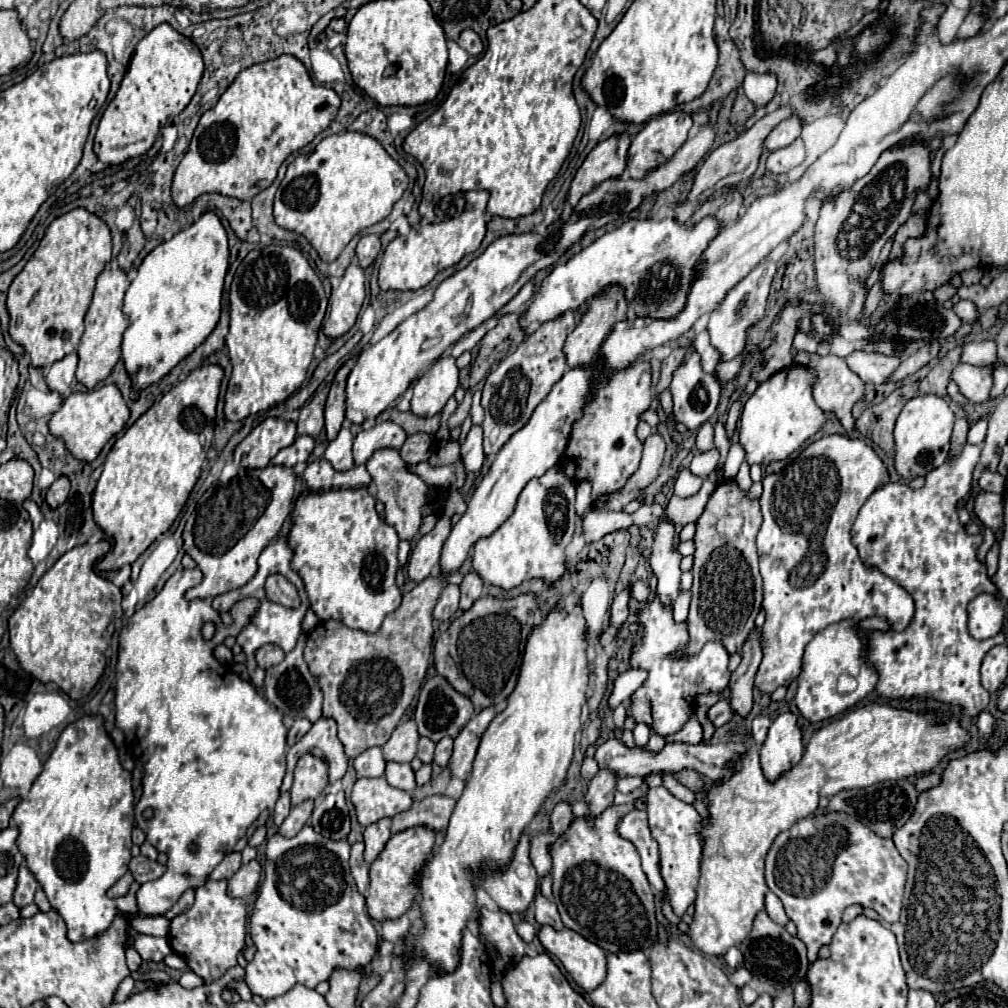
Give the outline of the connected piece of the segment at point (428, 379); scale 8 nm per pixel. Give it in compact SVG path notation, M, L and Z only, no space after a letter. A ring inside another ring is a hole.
M445 354L425 370L417 384L413 384L411 412L421 418L439 414L457 388L459 370L455 366L455 358Z

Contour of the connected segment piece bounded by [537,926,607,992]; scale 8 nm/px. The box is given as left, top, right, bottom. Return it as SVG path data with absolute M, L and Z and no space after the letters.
M543 926L537 936L543 948L561 960L569 976L583 990L591 992L605 980L607 952L601 946L569 928L553 930L551 926Z

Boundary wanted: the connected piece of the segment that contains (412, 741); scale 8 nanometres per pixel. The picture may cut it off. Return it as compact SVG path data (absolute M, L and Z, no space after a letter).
M415 720L401 722L393 730L387 744L383 746L385 760L387 762L411 762L417 750L417 740L419 740L419 734L417 734Z

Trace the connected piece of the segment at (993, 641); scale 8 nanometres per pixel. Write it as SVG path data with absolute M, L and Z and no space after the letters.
M967 444L963 452L955 458L947 458L947 462L933 472L925 476L925 486L919 490L913 490L905 484L883 484L877 488L867 502L861 506L857 520L853 524L853 544L859 550L861 562L871 564L871 568L877 568L881 574L895 580L899 586L903 586L915 600L915 616L909 628L903 632L893 630L871 630L865 638L865 644L869 648L863 650L863 658L867 664L871 664L877 674L879 682L875 686L877 694L881 698L917 698L927 700L933 698L937 702L959 706L965 714L971 718L987 708L989 704L989 692L979 684L979 668L983 662L983 656L999 644L1004 643L1005 635L998 633L989 640L975 640L967 632L967 604L969 600L977 598L979 594L988 593L996 597L1000 596L997 586L989 580L985 564L977 562L977 548L983 540L983 536L969 536L963 526L959 524L957 510L953 508L959 498L963 498L971 488L971 472L981 456L981 446Z

